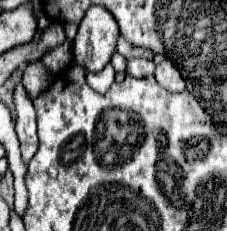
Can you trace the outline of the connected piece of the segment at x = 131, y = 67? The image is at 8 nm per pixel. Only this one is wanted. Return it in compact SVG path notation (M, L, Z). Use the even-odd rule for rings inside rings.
M130 59L126 73L132 77L150 77L154 73L154 63L146 59Z

